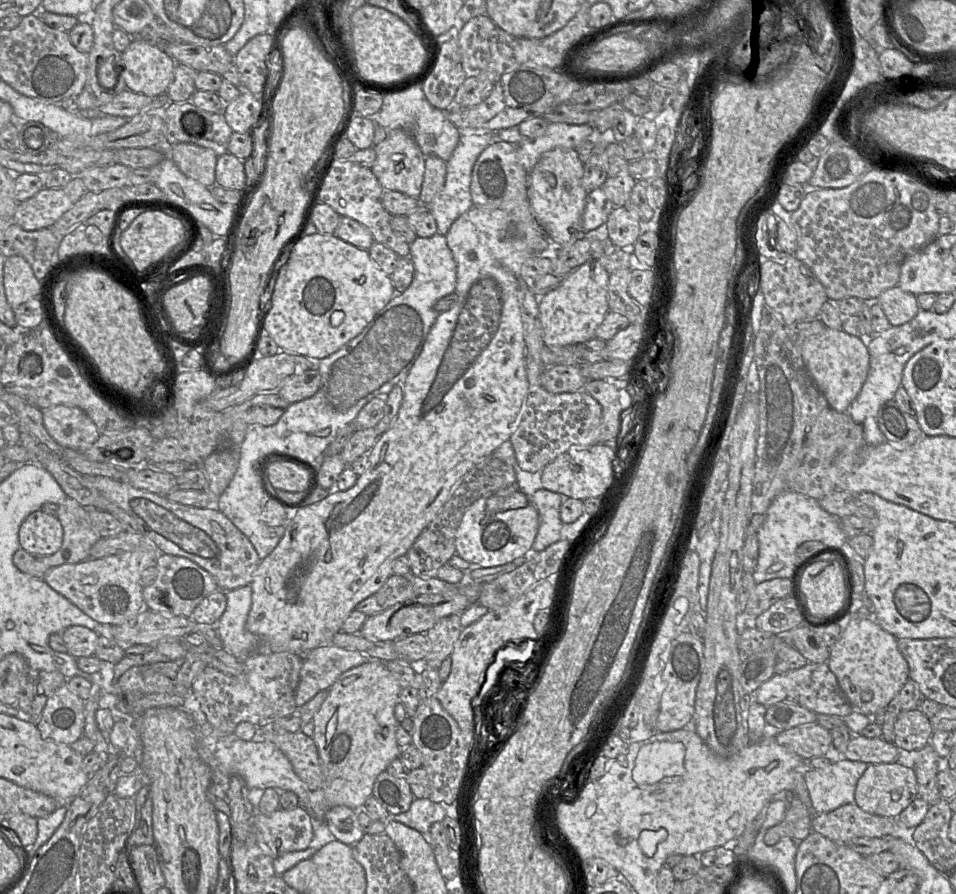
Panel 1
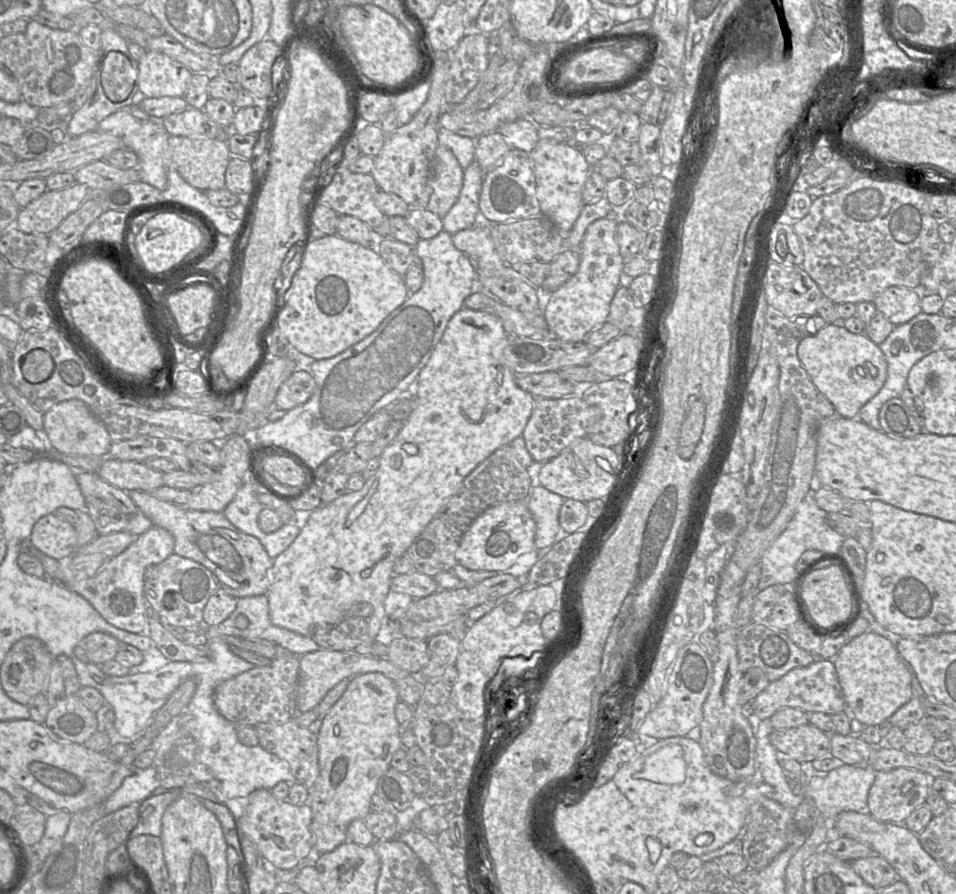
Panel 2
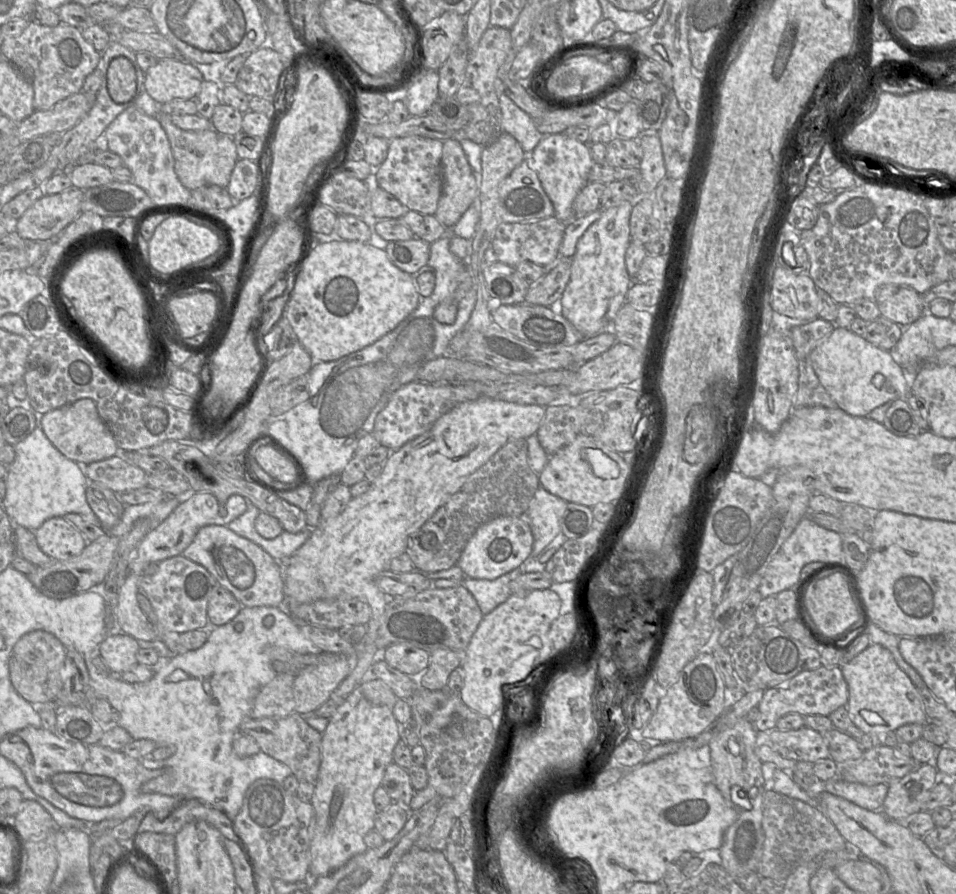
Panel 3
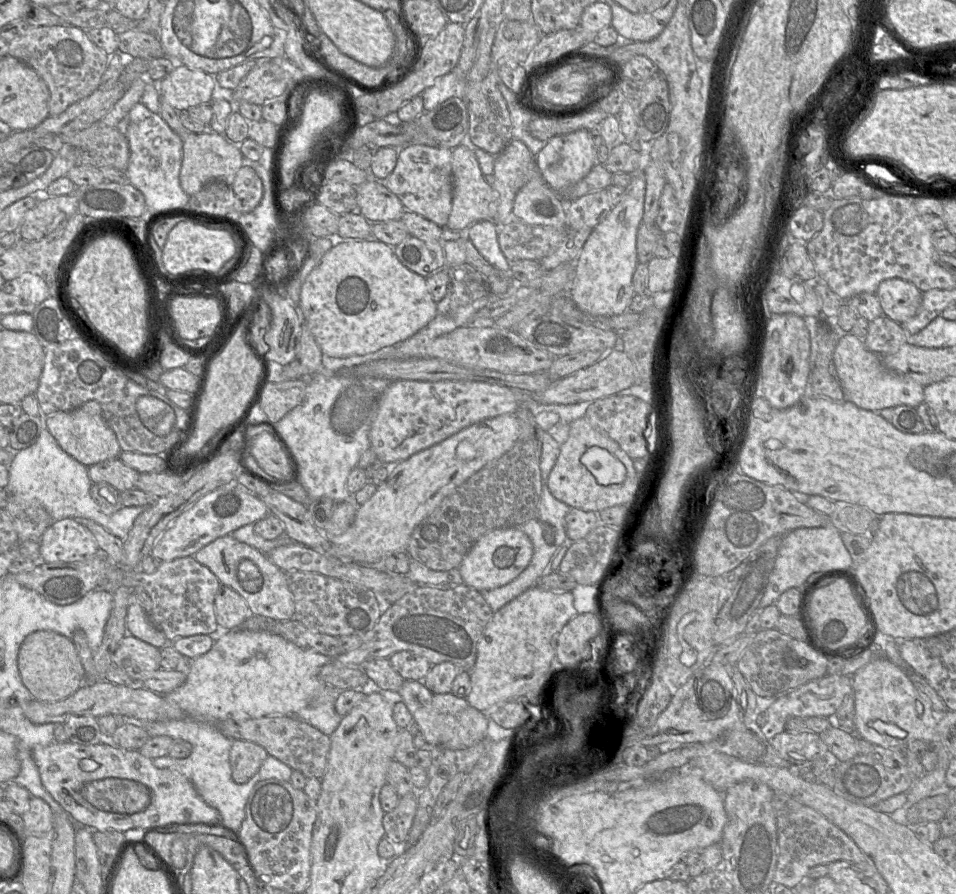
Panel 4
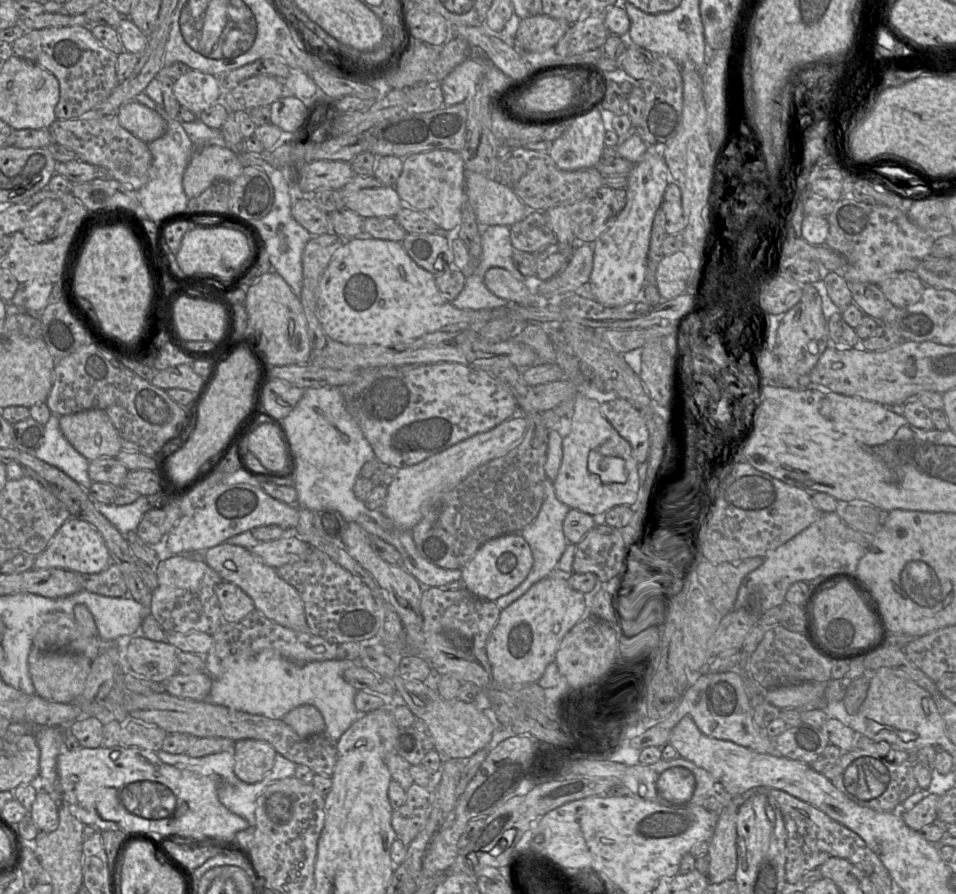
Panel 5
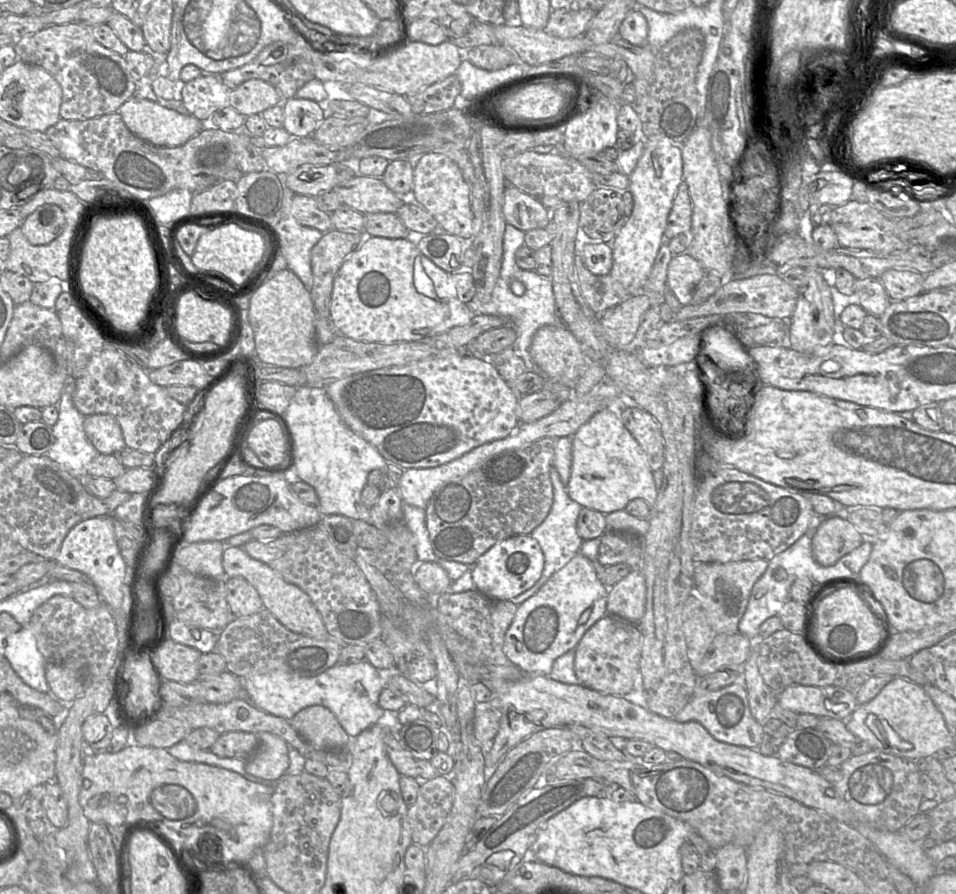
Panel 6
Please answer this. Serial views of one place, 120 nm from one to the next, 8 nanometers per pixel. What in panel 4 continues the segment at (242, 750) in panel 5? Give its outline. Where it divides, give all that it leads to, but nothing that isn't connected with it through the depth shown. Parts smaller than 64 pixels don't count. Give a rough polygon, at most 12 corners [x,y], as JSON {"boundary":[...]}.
{"boundary":[[233,740],[233,781],[250,780],[267,757],[262,746]]}

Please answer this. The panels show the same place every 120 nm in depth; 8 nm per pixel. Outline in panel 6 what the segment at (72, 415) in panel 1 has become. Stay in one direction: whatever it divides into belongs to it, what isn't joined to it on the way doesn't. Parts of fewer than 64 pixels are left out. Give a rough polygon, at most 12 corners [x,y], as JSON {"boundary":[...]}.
{"boundary":[[110,414],[86,416],[84,431],[99,454],[126,447]]}

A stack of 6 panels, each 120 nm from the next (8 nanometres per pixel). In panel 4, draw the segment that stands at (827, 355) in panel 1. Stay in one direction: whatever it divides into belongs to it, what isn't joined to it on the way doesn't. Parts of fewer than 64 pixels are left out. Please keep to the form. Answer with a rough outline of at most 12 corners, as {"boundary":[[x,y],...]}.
{"boundary":[[845,332],[832,362],[844,399],[916,408],[924,386],[888,370]]}

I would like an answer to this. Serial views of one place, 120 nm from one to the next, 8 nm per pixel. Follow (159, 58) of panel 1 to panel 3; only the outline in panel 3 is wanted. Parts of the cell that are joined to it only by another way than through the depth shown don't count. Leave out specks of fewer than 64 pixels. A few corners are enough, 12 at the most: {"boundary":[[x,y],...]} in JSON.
{"boundary":[[160,59],[144,89],[159,104],[195,99],[194,63]]}

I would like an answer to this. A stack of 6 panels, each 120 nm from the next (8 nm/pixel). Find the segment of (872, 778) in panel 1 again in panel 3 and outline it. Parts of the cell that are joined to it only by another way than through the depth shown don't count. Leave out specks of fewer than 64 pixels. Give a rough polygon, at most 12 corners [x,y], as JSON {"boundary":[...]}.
{"boundary":[[934,762],[888,784],[882,812],[912,817],[938,781]]}

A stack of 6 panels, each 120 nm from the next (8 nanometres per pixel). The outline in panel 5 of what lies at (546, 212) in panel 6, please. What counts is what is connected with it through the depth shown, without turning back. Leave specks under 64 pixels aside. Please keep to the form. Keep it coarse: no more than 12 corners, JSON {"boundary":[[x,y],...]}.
{"boundary":[[465,169],[466,201],[481,226],[522,221],[530,211],[507,185]]}

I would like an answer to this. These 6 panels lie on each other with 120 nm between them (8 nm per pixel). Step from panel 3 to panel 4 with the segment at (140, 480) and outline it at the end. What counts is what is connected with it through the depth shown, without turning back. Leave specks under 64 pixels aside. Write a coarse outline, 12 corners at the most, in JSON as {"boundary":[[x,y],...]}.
{"boundary":[[119,458],[89,466],[92,483],[119,492],[135,488],[140,474]]}

